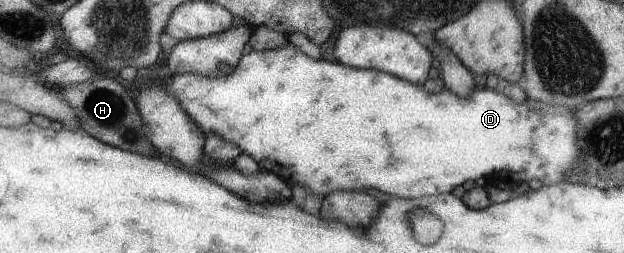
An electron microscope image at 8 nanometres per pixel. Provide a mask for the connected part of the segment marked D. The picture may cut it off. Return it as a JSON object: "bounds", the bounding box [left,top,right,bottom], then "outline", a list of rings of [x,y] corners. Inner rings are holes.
{"bounds":[160,43,584,198],"outline":[[[288,43],[284,44],[282,48],[274,48],[274,50],[248,50],[244,53],[244,58],[240,58],[235,68],[224,76],[204,76],[196,73],[170,74],[169,77],[164,77],[160,86],[172,94],[174,98],[179,99],[192,122],[195,122],[205,135],[216,134],[216,136],[224,138],[226,142],[237,144],[241,152],[256,158],[255,161],[259,163],[259,170],[272,172],[284,180],[288,180],[290,184],[302,184],[304,188],[310,188],[310,192],[314,192],[314,194],[328,194],[332,190],[358,190],[358,188],[378,190],[380,188],[382,194],[390,194],[390,196],[398,196],[398,198],[420,198],[420,196],[436,196],[436,194],[450,192],[454,186],[458,186],[466,180],[474,181],[476,178],[484,178],[488,183],[494,180],[500,180],[500,182],[512,180],[516,184],[538,180],[544,186],[550,186],[550,184],[564,182],[566,172],[572,172],[572,170],[584,172],[582,152],[576,146],[576,120],[574,120],[572,110],[562,108],[562,106],[534,102],[530,98],[516,104],[505,94],[484,88],[480,80],[478,83],[479,85],[468,94],[468,98],[460,98],[460,96],[452,94],[452,91],[446,87],[440,90],[438,94],[430,94],[416,83],[406,82],[402,78],[396,78],[396,76],[379,70],[348,68],[340,62],[308,58],[296,46]]]}

